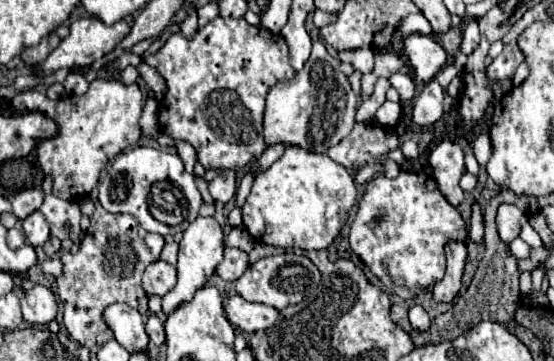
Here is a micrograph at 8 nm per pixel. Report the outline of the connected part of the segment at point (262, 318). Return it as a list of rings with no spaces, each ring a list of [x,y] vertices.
[[[235,295],[229,299],[229,303],[225,307],[225,315],[227,315],[227,321],[231,325],[235,325],[239,331],[255,333],[255,331],[265,331],[265,329],[273,327],[279,311],[269,305],[249,303],[243,297]]]

